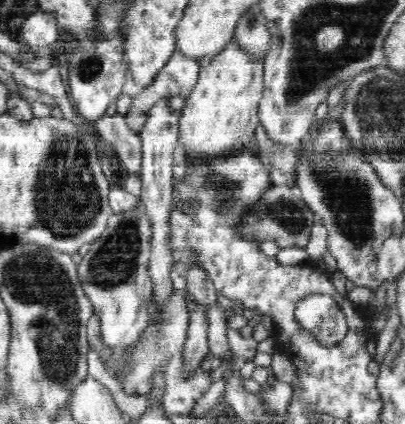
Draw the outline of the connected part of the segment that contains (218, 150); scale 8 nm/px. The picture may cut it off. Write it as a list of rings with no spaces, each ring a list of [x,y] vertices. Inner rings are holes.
[[[232,41],[212,56],[208,66],[201,68],[197,83],[186,96],[177,121],[177,145],[184,148],[188,166],[206,166],[214,160],[228,158],[246,148],[255,137],[254,129],[259,123],[259,104],[264,92],[264,62],[254,63]]]

